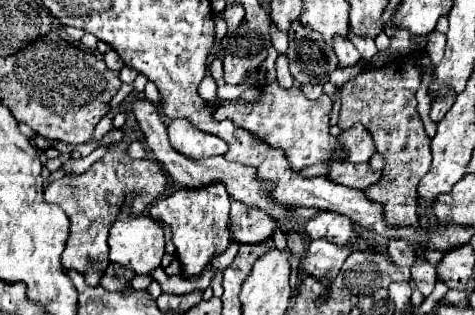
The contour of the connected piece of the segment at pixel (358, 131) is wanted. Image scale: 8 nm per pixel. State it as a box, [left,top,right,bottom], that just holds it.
[338,125,376,163]

